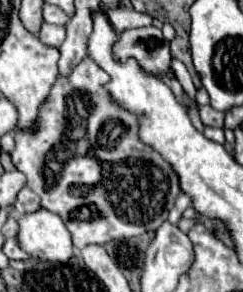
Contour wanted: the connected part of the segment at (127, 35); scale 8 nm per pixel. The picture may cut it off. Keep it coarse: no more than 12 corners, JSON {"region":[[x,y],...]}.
{"region":[[153,25],[121,31],[119,61],[171,75],[169,41]]}

